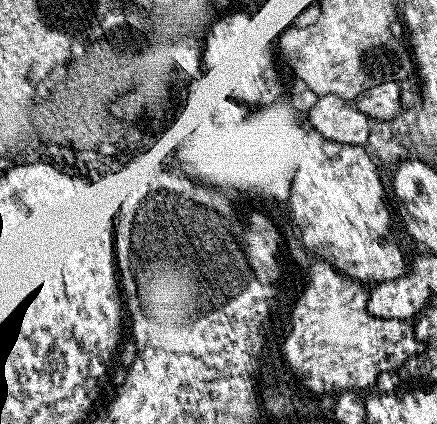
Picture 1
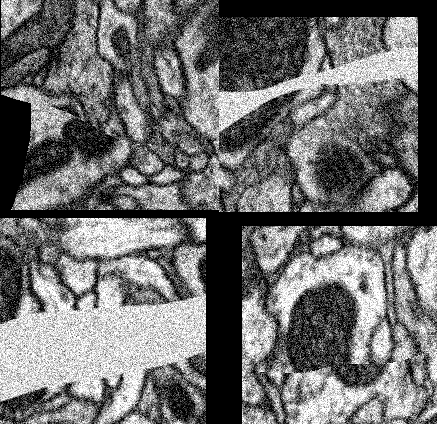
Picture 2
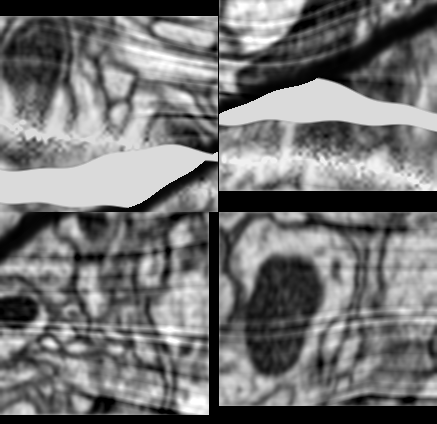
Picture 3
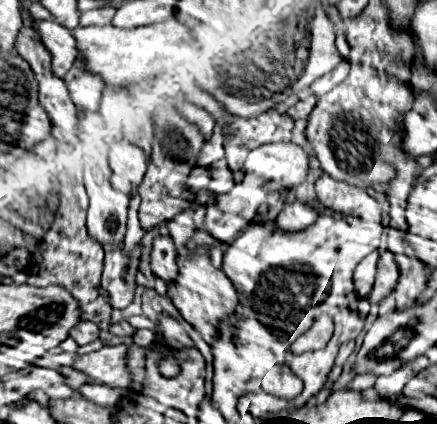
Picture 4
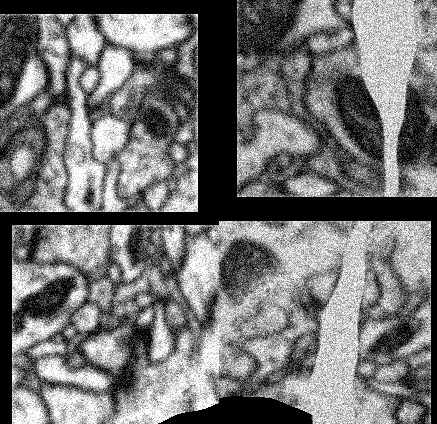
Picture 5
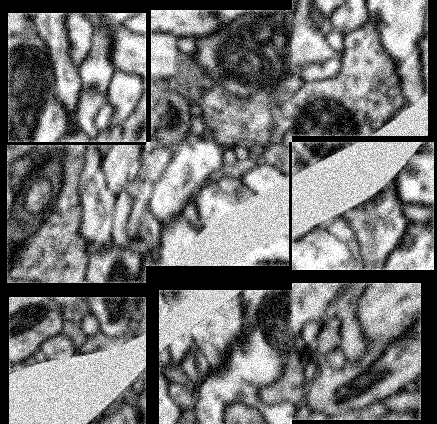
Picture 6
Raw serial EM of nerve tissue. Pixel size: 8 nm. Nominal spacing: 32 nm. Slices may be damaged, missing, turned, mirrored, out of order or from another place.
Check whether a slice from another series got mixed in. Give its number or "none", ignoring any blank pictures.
1

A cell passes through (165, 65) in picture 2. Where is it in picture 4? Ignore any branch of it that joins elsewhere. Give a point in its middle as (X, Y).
(163, 261)

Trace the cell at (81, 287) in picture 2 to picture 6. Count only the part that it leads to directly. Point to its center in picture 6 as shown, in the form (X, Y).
(97, 71)

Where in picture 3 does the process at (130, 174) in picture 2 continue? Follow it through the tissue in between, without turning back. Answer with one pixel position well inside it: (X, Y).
(50, 343)

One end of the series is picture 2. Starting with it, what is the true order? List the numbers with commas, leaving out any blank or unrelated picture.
2, 3, 4, 5, 6

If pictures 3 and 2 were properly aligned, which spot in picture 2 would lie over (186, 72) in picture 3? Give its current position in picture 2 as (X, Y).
(150, 237)

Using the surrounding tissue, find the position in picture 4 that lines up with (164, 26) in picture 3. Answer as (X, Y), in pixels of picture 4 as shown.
(123, 13)

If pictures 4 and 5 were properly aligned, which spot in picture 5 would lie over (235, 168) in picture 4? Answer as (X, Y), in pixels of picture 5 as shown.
(241, 124)

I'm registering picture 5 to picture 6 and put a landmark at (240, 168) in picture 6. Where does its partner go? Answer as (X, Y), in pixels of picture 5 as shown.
(280, 173)

